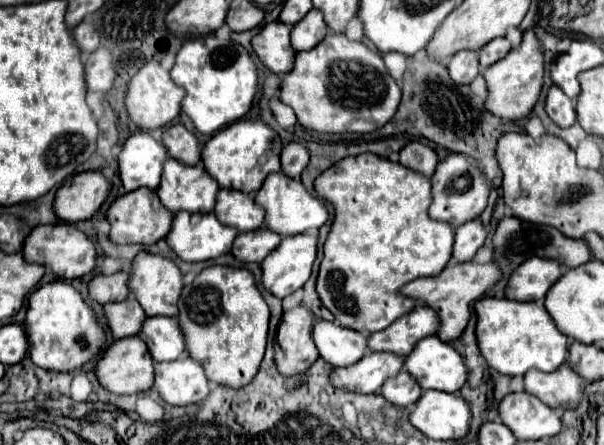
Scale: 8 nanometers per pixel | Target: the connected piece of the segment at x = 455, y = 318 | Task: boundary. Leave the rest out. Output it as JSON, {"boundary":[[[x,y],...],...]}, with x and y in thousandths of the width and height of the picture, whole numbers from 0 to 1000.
{"boundary":[[[747,593],[740,598],[730,616],[724,620],[710,620],[710,625],[690,625],[677,638],[671,638],[664,647],[664,656],[677,670],[687,674],[700,674],[707,688],[714,688],[727,715],[730,715],[730,742],[724,746],[724,755],[730,764],[753,764],[757,755],[763,755],[763,746],[770,742],[770,728],[780,715],[780,688],[786,674],[793,674],[813,643],[820,643],[826,629],[833,625],[833,611],[826,607],[823,593]]]}

